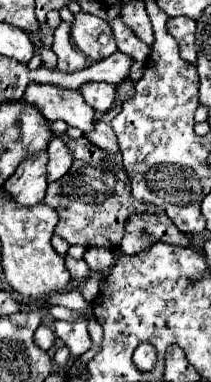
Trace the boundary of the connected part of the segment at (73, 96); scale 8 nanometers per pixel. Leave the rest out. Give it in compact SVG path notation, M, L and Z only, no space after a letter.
M32 82L28 84L24 102L38 108L48 122L64 120L68 126L80 128L84 134L92 132L94 110L84 102L80 90L64 90L60 86Z

